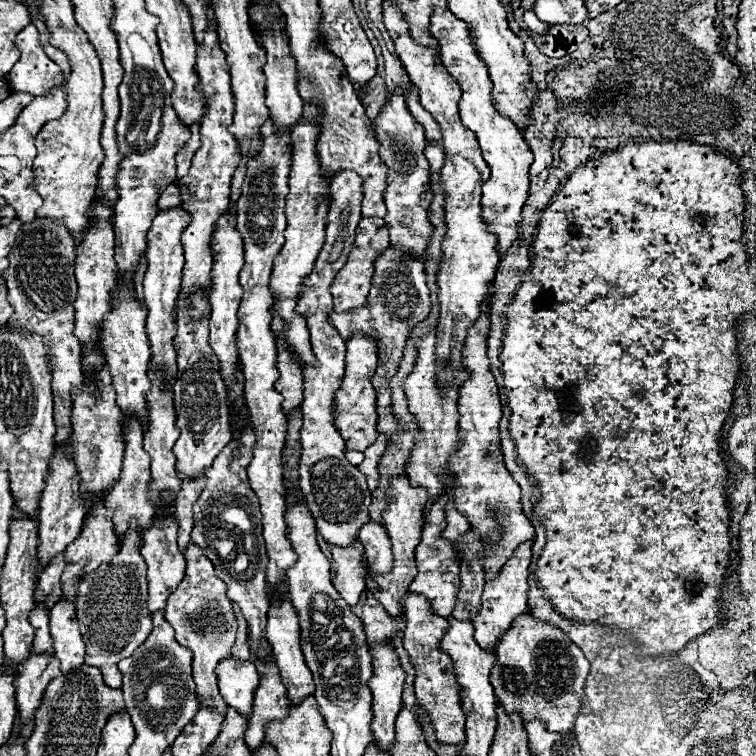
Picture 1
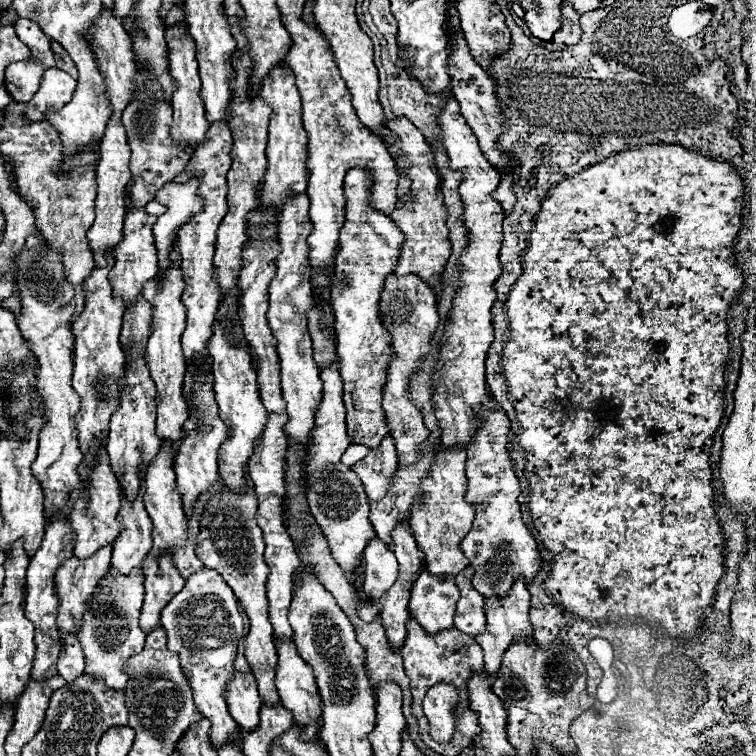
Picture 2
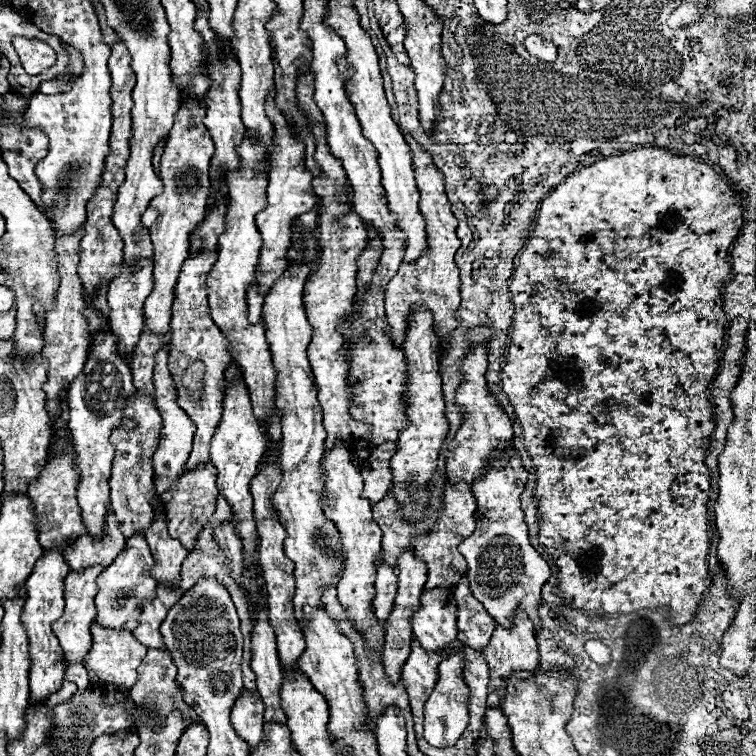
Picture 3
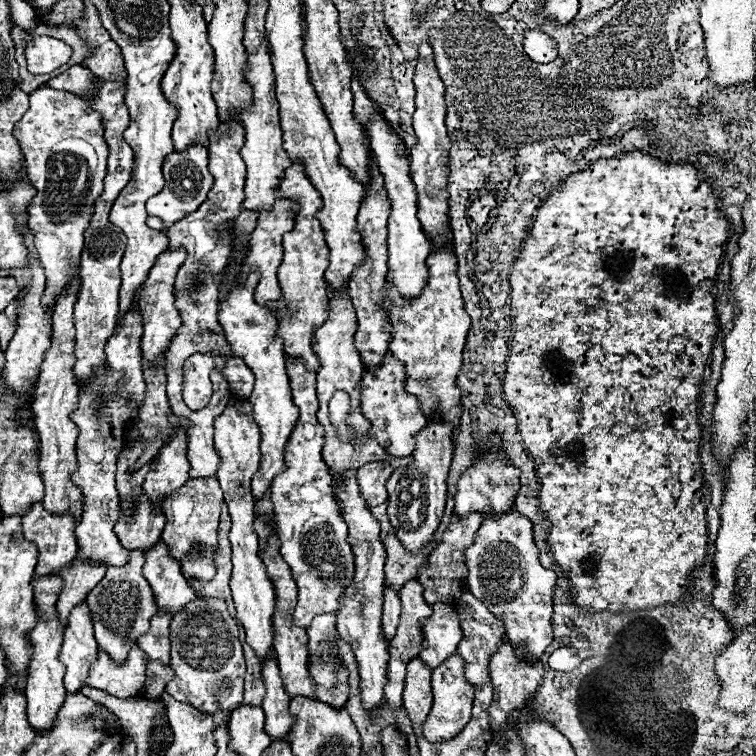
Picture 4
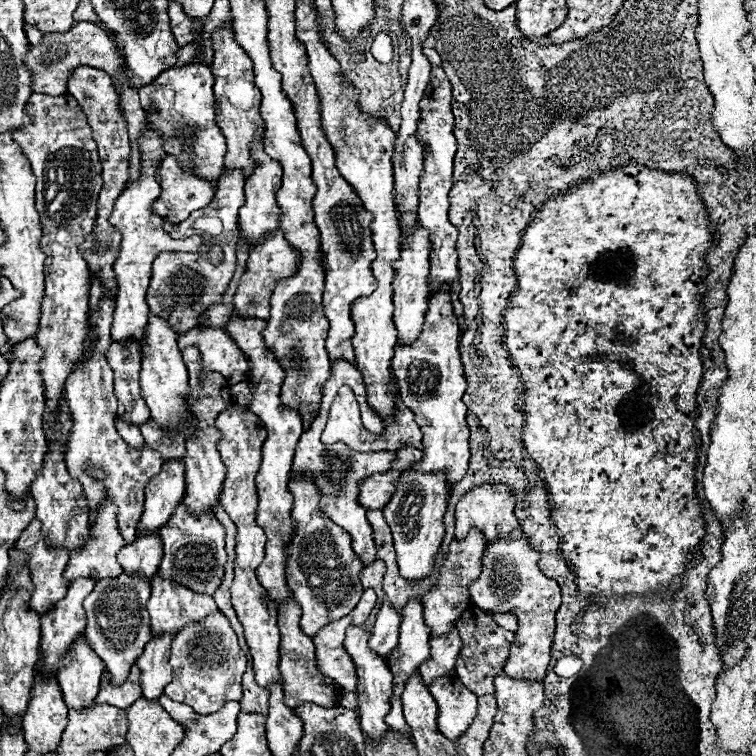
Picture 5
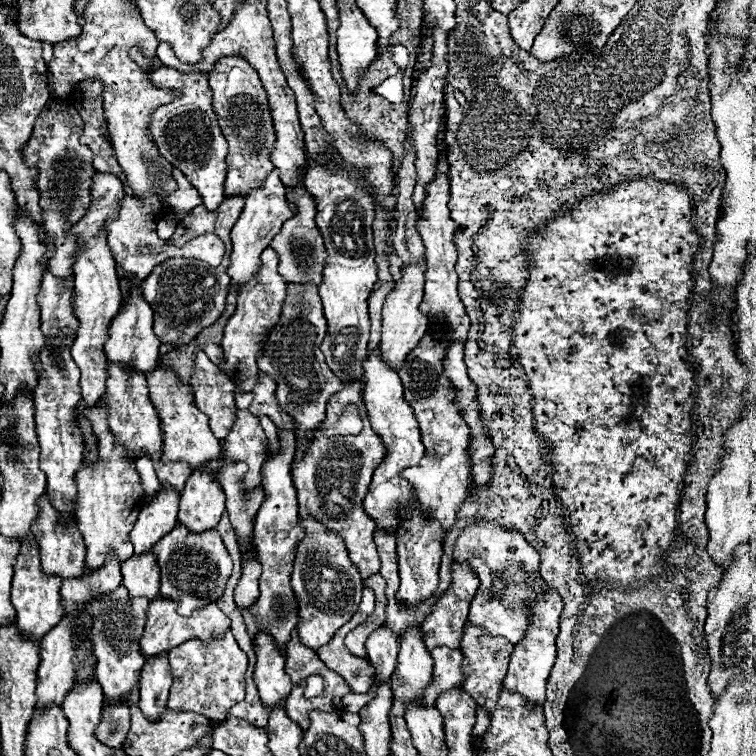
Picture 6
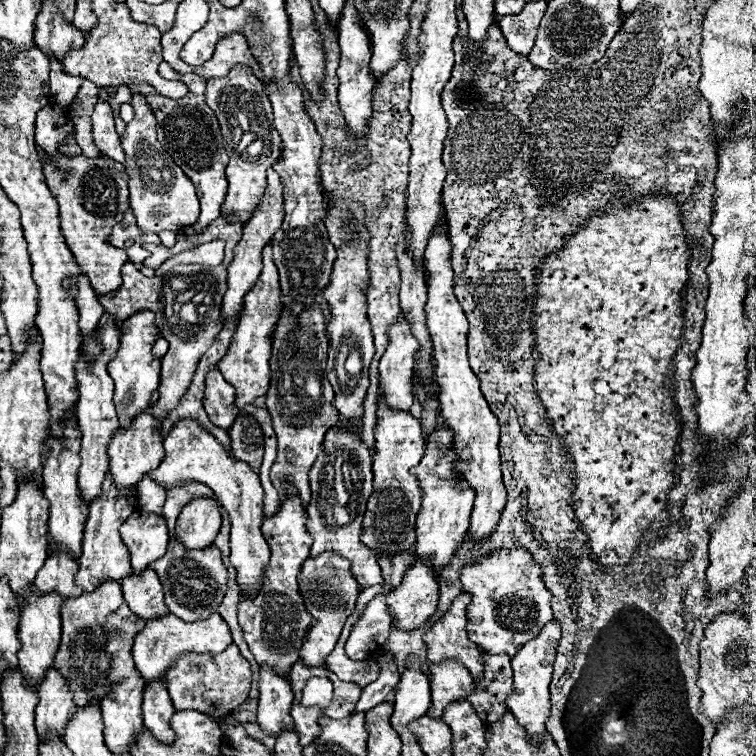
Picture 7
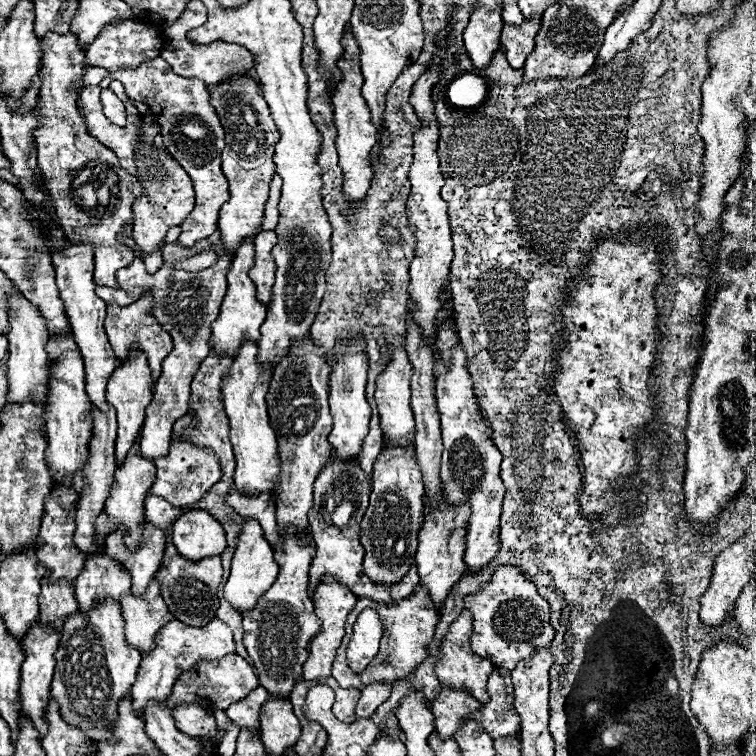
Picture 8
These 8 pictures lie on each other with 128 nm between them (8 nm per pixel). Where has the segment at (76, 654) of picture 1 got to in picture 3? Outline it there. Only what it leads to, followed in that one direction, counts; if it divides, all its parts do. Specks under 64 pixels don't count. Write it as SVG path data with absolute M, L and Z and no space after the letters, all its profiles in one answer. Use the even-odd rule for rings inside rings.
M74 664L74 666L66 666L66 680L78 684L80 690L88 690L90 688L90 680L88 680L88 674L84 670L82 664Z

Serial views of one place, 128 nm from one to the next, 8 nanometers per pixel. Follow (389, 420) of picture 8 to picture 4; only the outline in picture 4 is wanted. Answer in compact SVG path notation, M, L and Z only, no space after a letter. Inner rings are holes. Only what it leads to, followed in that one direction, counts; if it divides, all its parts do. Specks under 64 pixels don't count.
M372 118L372 122L366 128L366 134L370 138L376 164L384 176L384 188L388 190L388 198L392 202L390 218L388 218L388 248L390 248L390 258L388 258L388 270L392 276L394 286L402 294L404 300L412 300L420 294L420 290L428 282L428 268L426 268L426 258L430 256L430 240L426 238L420 220L416 216L418 206L416 206L416 188L410 180L410 168L408 168L408 158L406 148L398 142L396 134L390 130L390 124L386 118Z

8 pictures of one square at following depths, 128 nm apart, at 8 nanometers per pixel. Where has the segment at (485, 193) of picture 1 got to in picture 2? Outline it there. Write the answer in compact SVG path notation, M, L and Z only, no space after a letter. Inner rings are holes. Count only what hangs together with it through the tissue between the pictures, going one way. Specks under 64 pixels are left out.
M458 34L454 38L450 38L450 56L448 56L448 64L450 64L450 90L454 92L454 98L460 104L460 112L466 118L466 122L470 124L470 128L474 130L474 134L478 136L478 144L484 152L484 156L488 158L488 162L492 166L498 166L502 162L502 152L496 146L496 138L502 132L502 116L500 116L500 102L496 98L496 90L494 90L494 80L488 76L488 72L478 66L468 50L468 44L464 40L464 34ZM500 178L500 184L498 184L496 194L494 194L494 198L500 200L504 214L508 214L514 208L514 202L516 202L516 196L512 192L512 182L514 182L512 178Z

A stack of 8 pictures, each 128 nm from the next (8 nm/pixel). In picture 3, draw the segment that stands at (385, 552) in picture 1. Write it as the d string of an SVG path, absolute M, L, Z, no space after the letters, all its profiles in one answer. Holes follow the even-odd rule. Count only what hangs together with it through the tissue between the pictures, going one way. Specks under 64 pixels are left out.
M384 562L378 564L378 576L376 576L376 598L374 598L374 608L376 608L376 618L380 622L388 620L388 614L392 612L394 600L396 600L396 582L398 576L390 566Z

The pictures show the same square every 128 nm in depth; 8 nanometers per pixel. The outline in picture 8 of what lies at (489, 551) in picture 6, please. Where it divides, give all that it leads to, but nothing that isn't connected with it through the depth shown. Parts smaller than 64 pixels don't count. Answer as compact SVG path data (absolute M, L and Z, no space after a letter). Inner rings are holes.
M500 566L486 588L466 598L466 608L474 618L474 632L470 636L472 650L480 658L488 658L494 666L514 670L520 660L530 658L536 650L550 646L554 640L548 602L536 592L536 586L518 568Z

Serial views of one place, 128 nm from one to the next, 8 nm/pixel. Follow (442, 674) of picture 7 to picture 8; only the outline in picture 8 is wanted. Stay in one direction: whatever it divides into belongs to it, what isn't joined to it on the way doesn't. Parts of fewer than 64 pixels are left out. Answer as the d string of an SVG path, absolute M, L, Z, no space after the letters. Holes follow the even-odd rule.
M442 688L440 696L432 704L432 714L436 718L436 734L440 738L454 738L456 730L464 724L472 712L480 708L480 702L472 696L466 694L464 690L450 690Z

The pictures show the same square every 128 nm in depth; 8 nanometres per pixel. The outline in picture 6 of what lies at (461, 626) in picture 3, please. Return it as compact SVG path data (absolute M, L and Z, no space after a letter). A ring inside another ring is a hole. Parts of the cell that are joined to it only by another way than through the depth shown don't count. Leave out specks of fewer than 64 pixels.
M470 624L464 626L464 636L462 636L464 684L462 684L462 690L468 692L480 708L488 710L488 714L492 714L492 710L496 708L498 694L502 690L502 682L508 674L508 658L512 656L512 650L514 646L506 638L492 638L492 636L486 636L484 630L476 626L470 626Z

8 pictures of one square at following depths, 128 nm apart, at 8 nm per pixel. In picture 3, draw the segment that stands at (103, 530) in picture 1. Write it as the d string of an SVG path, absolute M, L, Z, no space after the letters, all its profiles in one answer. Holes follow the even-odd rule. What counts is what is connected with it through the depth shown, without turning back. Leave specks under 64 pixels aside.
M92 566L82 572L70 572L64 580L64 600L66 600L66 610L60 620L54 622L54 634L60 640L60 646L64 650L64 660L68 664L82 664L84 656L88 654L88 648L92 648L92 636L90 636L90 624L96 618L96 608L94 608L94 596L96 596L96 578L100 576L104 568L102 566Z

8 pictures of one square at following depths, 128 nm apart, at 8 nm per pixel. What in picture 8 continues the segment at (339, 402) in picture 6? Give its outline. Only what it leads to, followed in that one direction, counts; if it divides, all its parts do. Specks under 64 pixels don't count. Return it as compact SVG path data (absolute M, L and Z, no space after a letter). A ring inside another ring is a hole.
M334 454L332 462L318 474L318 478L314 482L314 506L310 512L310 534L316 542L316 554L314 554L312 568L310 568L310 586L308 586L310 594L314 594L316 586L322 582L322 578L330 574L336 582L348 586L358 598L370 598L378 604L392 606L394 600L390 598L390 592L384 590L382 586L376 586L362 570L364 548L358 540L358 532L360 532L362 516L368 506L368 494L370 494L370 482L356 460L342 462ZM342 504L348 504L352 508L352 516L346 526L334 526L332 514Z

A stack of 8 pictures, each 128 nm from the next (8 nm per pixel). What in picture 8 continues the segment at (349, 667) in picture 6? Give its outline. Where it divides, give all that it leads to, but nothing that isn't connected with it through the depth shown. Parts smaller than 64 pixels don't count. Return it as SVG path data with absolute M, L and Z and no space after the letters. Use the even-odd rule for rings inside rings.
M416 586L416 592L412 596L408 596L406 600L400 600L400 602L392 604L390 608L376 604L380 622L384 626L382 648L380 648L378 656L373 658L370 664L368 664L368 668L362 674L354 674L348 668L348 662L346 662L346 648L348 648L348 642L350 642L350 636L352 636L352 624L356 622L360 610L364 610L368 606L372 606L370 600L364 600L364 598L358 600L356 608L348 614L348 620L346 620L346 636L342 640L342 646L340 646L338 656L334 660L334 666L332 666L332 676L338 680L338 684L342 688L358 688L358 690L362 690L364 686L370 686L372 682L394 684L398 678L400 680L408 678L416 670L416 666L422 664L428 658L428 646L434 640L434 630L436 630L438 614L436 614L436 608L434 608L434 604L432 604L432 600L428 596L428 590L422 588L422 586Z

